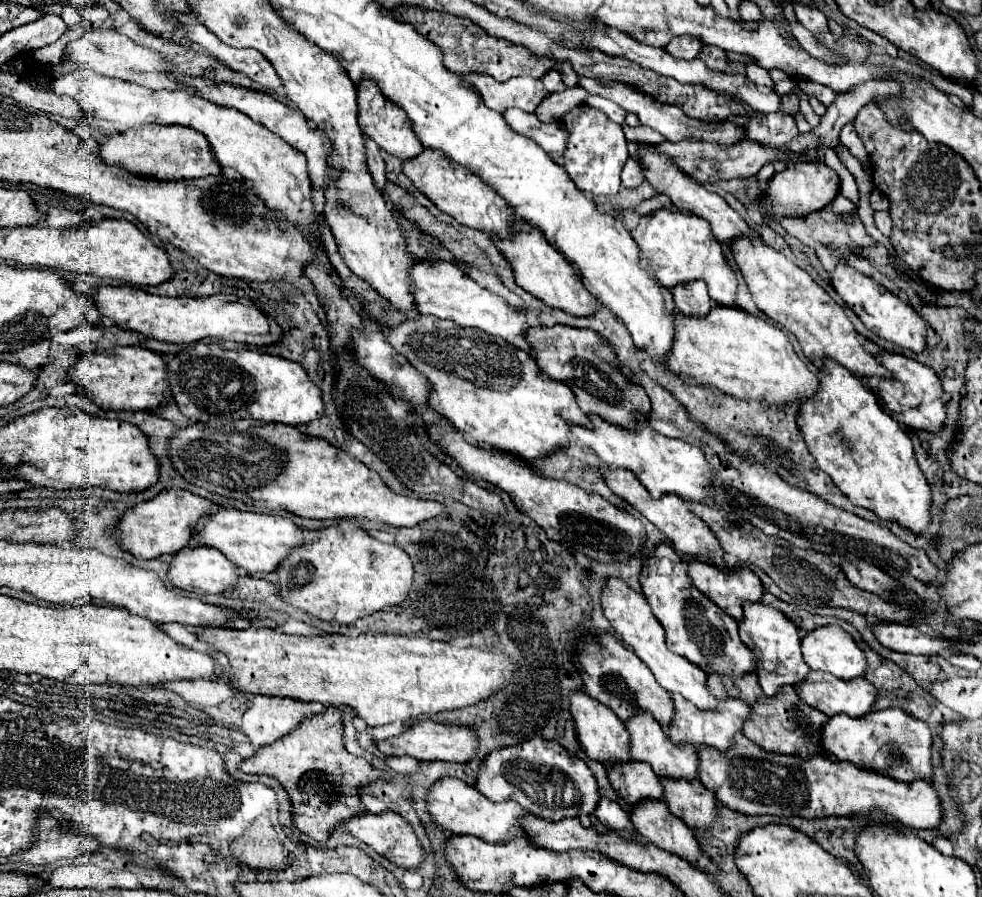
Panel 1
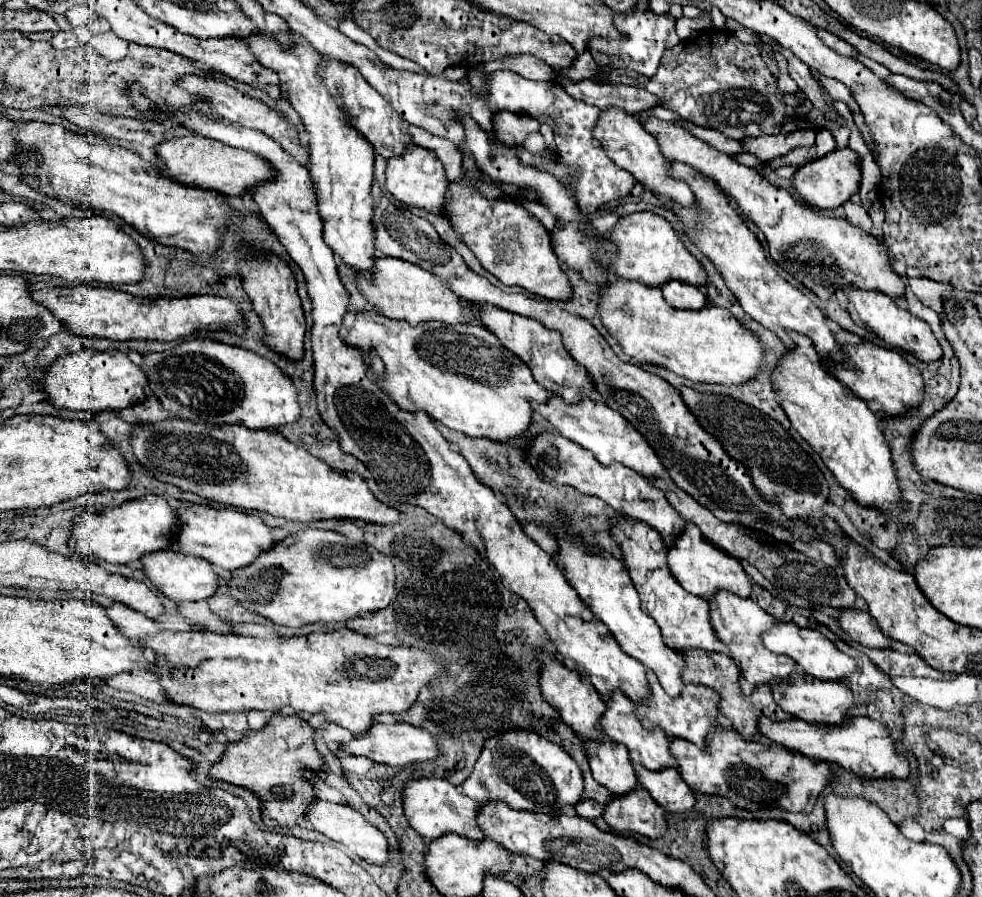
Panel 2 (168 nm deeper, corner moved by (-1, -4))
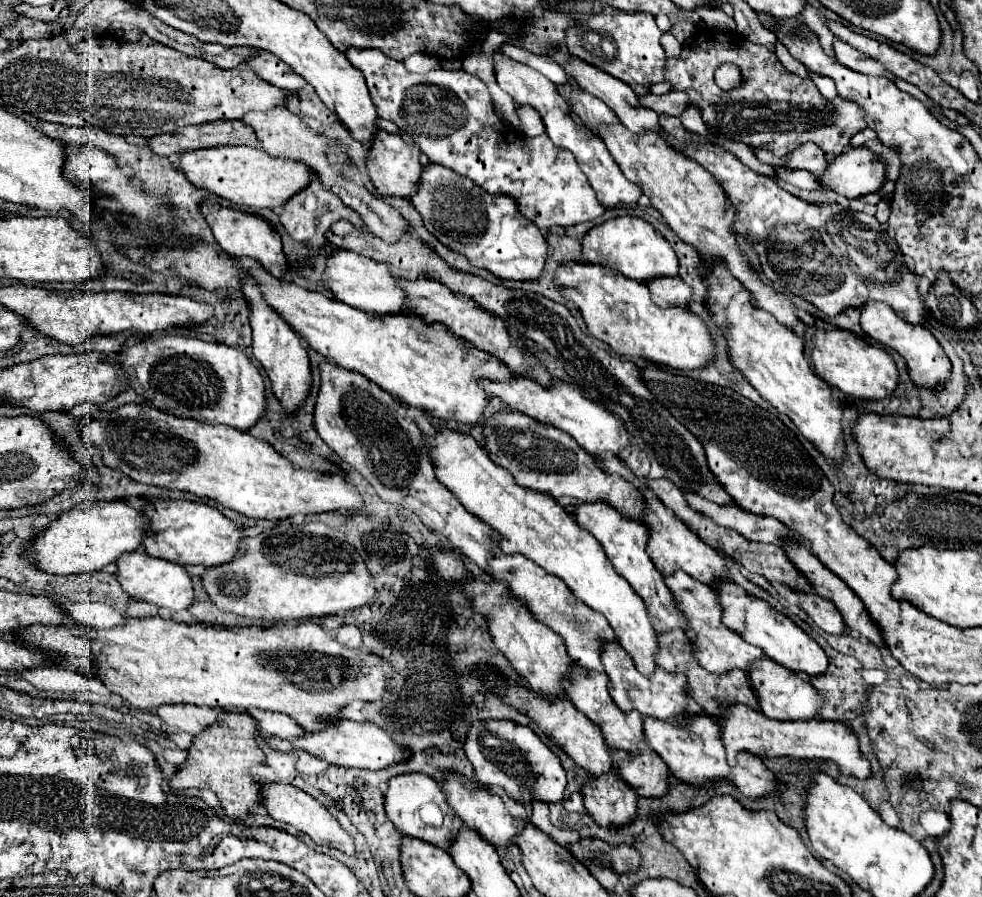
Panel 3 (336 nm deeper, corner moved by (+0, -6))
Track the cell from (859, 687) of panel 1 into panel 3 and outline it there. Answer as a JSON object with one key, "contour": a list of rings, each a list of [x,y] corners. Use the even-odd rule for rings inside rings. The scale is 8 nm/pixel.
{"contour":[[[759,659],[755,663],[751,663],[749,667],[749,683],[751,689],[755,691],[757,703],[761,707],[761,713],[769,719],[781,719],[781,721],[809,721],[815,719],[819,709],[823,707],[823,697],[811,687],[807,685],[797,673],[785,671],[785,667],[777,665],[771,659]]]}

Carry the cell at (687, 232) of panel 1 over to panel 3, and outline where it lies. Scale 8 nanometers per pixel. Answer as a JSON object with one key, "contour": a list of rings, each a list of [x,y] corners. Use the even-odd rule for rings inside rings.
{"contour":[[[617,217],[595,225],[583,235],[581,253],[585,261],[607,265],[639,283],[647,283],[657,277],[677,277],[679,271],[679,261],[671,245],[639,217]]]}

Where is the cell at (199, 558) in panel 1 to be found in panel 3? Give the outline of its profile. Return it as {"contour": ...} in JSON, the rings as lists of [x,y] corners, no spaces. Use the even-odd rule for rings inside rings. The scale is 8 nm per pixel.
{"contour":[[[133,551],[133,553],[123,553],[117,561],[117,581],[121,583],[121,589],[131,597],[139,599],[151,605],[157,605],[159,609],[169,609],[169,611],[181,611],[187,609],[195,595],[193,595],[193,583],[185,571],[185,567],[175,565],[171,561],[163,561],[157,557],[149,557],[143,551]]]}

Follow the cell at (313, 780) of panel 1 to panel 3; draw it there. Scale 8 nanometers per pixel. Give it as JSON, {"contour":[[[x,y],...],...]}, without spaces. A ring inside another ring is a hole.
{"contour":[[[219,711],[217,721],[191,739],[191,747],[187,749],[189,757],[177,767],[169,787],[175,791],[211,789],[229,817],[247,817],[259,805],[259,783],[249,775],[249,767],[265,761],[265,755],[255,745],[255,725],[255,719],[247,713]]]}

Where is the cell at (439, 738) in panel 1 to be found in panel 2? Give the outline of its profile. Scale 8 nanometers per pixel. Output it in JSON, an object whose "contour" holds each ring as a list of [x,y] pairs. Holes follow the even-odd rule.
{"contour":[[[376,723],[372,727],[372,731],[364,733],[364,737],[356,737],[350,743],[342,745],[342,749],[350,755],[362,755],[368,759],[374,759],[378,763],[384,765],[408,765],[408,763],[420,763],[420,761],[432,761],[440,755],[440,747],[438,747],[438,739],[422,727],[414,727],[408,723],[394,723],[394,725],[382,725]]]}

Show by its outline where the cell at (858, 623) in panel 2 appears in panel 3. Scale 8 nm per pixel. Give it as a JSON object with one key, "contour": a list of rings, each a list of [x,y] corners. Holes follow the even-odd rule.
{"contour":[[[797,593],[799,597],[799,607],[813,619],[813,623],[823,629],[825,633],[831,633],[831,635],[839,635],[839,633],[845,633],[845,623],[843,619],[839,617],[839,611],[837,607],[815,595],[815,593]]]}

